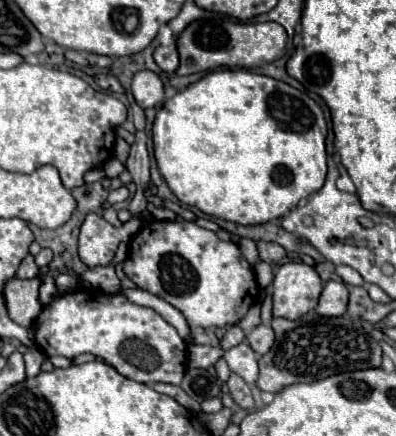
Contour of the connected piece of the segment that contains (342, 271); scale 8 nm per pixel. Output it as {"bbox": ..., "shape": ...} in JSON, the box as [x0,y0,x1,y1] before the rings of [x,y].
{"bbox":[336,266,364,286],"shape":[[[336,266],[336,273],[347,285],[361,286],[364,283],[358,271],[349,266]]]}

